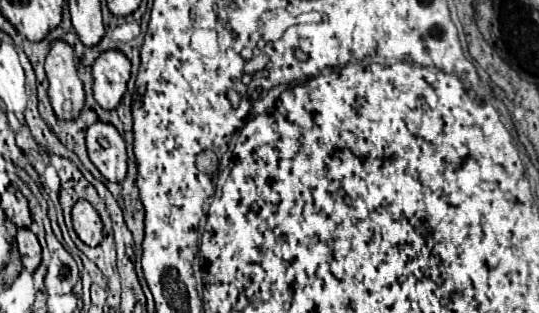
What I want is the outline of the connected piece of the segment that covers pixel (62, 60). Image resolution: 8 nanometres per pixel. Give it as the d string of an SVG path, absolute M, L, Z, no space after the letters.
M53 41L45 59L49 99L57 119L73 121L85 105L85 89L75 67L73 49L63 41Z

